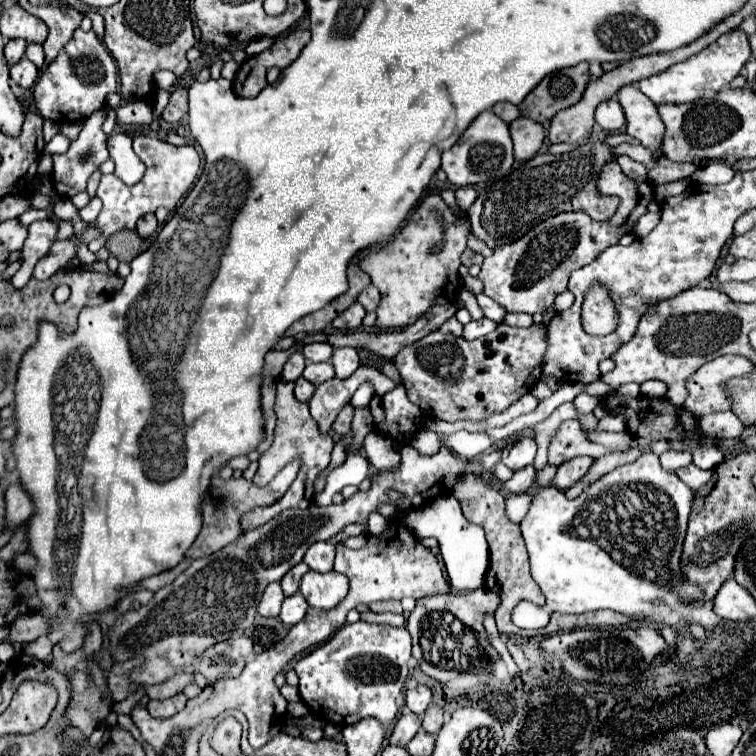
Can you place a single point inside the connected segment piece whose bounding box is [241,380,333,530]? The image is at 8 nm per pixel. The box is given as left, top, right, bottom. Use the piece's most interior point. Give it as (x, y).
(296, 432)

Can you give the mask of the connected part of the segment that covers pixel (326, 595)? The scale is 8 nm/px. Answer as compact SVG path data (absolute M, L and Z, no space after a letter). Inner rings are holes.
M309 570L301 580L301 594L305 596L311 608L319 610L335 608L347 596L347 590L349 590L347 576L333 570L325 574Z

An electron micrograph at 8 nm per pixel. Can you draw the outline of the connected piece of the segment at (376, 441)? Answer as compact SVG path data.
M375 430L365 436L363 450L375 472L393 470L401 462L401 454L397 448L393 448L393 440L385 438L385 434L375 432Z

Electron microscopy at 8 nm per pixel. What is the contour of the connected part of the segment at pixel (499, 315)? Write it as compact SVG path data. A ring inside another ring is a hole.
M479 294L479 304L481 304L481 308L483 308L483 312L485 312L485 316L487 316L487 318L495 320L497 324L499 324L499 322L503 322L505 310L503 310L495 300L489 300L489 298L485 298L485 296L481 296L481 294Z

